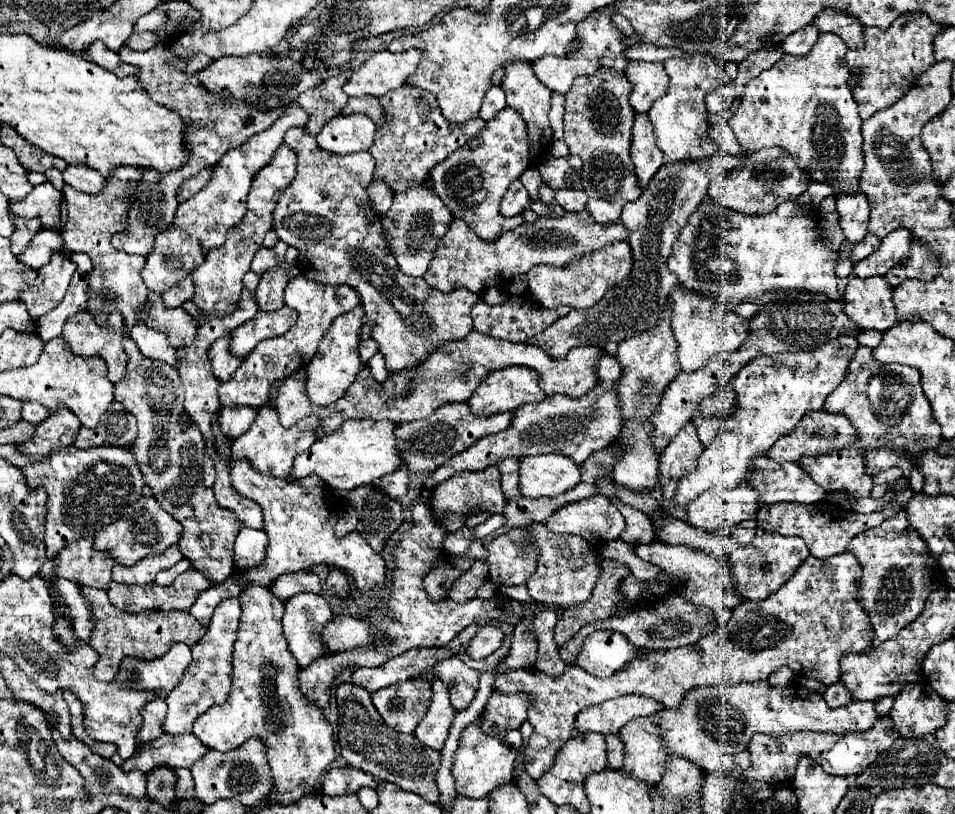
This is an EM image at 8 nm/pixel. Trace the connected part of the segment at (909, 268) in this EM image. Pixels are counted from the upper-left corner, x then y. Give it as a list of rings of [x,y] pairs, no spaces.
[[[913,237],[913,247],[911,247],[911,255],[909,255],[909,263],[901,263],[901,267],[893,267],[893,271],[889,271],[885,277],[889,279],[889,283],[899,285],[905,279],[921,279],[921,281],[931,281],[933,277],[937,277],[939,273],[939,259],[935,255],[931,255],[927,251],[927,247],[923,247],[921,239]]]

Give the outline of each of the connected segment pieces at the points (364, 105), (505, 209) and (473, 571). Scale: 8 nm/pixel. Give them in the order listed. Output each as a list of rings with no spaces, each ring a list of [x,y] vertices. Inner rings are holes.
[[[365,95],[365,97],[351,97],[347,101],[347,105],[341,109],[339,115],[353,115],[353,113],[363,113],[369,119],[373,119],[373,123],[377,127],[385,127],[385,109],[381,107],[379,99],[375,95]]]
[[[515,179],[509,185],[509,191],[501,199],[501,213],[505,217],[513,217],[513,215],[521,213],[523,209],[527,209],[529,203],[531,203],[531,197],[529,197],[527,189],[523,187],[523,183],[519,179]]]
[[[477,559],[477,561],[471,565],[471,569],[469,569],[467,573],[463,573],[463,575],[453,583],[453,587],[449,589],[447,597],[453,599],[453,601],[459,601],[459,603],[463,603],[463,601],[467,601],[467,599],[473,599],[473,597],[477,595],[479,587],[481,587],[485,581],[489,581],[489,565],[487,565],[487,561]]]

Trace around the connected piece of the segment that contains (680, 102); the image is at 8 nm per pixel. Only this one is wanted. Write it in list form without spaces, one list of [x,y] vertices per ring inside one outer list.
[[[695,55],[695,57],[673,57],[665,61],[665,71],[669,75],[669,89],[667,95],[657,99],[649,109],[649,119],[655,129],[655,139],[659,149],[665,153],[669,163],[677,161],[697,161],[711,157],[717,153],[716,145],[707,139],[707,109],[705,109],[705,95],[711,89],[717,89],[731,81],[727,71],[721,67],[719,59],[713,55]]]

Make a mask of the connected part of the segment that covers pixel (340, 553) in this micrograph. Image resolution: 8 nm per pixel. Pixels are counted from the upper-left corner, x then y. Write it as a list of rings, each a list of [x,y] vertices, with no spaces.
[[[213,425],[213,435],[221,447],[221,453],[229,459],[231,463],[231,483],[233,487],[257,501],[263,507],[263,517],[265,517],[265,531],[269,533],[269,545],[267,545],[267,557],[263,563],[249,567],[249,569],[235,569],[221,587],[209,587],[207,591],[199,593],[195,603],[191,605],[191,615],[199,623],[209,623],[213,609],[229,597],[237,597],[241,593],[241,587],[245,583],[259,583],[259,585],[269,585],[273,583],[275,577],[281,573],[291,573],[299,569],[309,569],[313,565],[335,565],[341,567],[349,577],[359,595],[379,595],[385,591],[385,561],[367,545],[367,541],[357,533],[347,533],[345,537],[337,537],[333,533],[335,521],[337,521],[337,509],[335,509],[335,497],[331,495],[333,491],[327,487],[327,483],[319,475],[307,475],[305,479],[279,479],[271,475],[263,475],[251,469],[251,465],[243,459],[237,461],[231,455],[231,439],[227,439],[221,431],[219,425]]]

